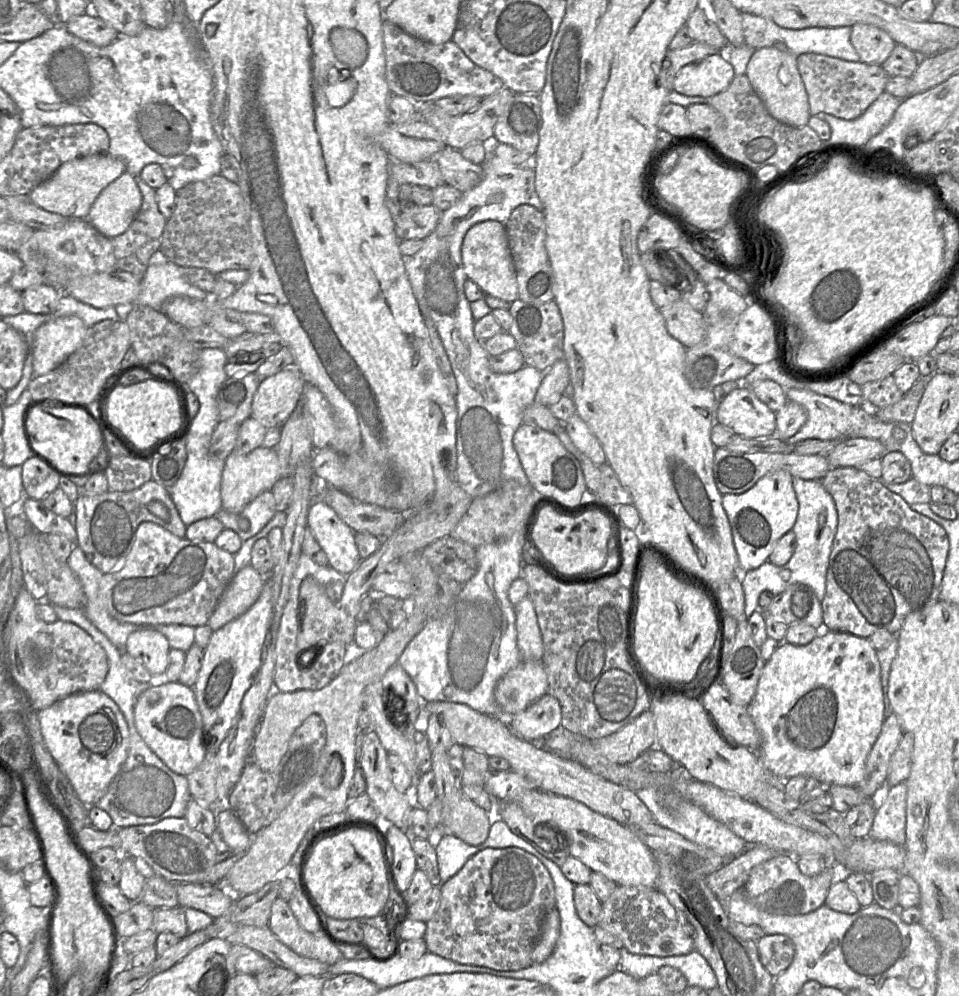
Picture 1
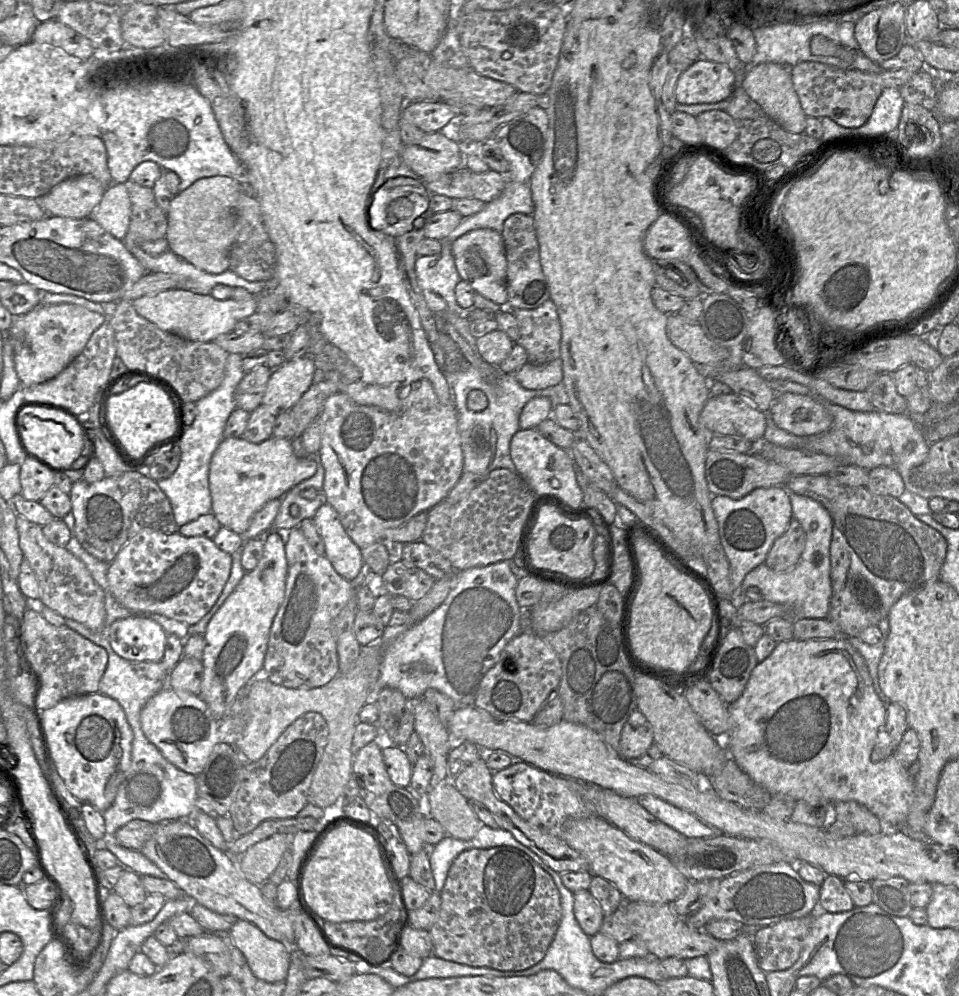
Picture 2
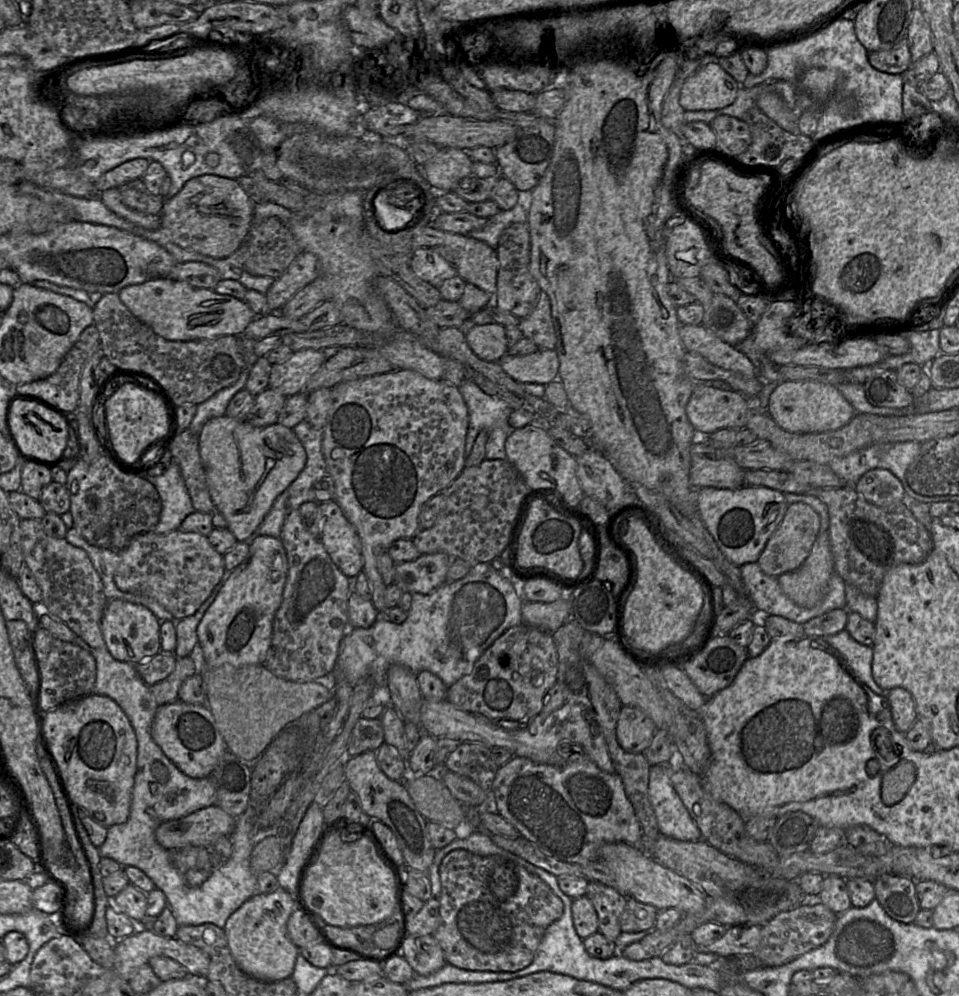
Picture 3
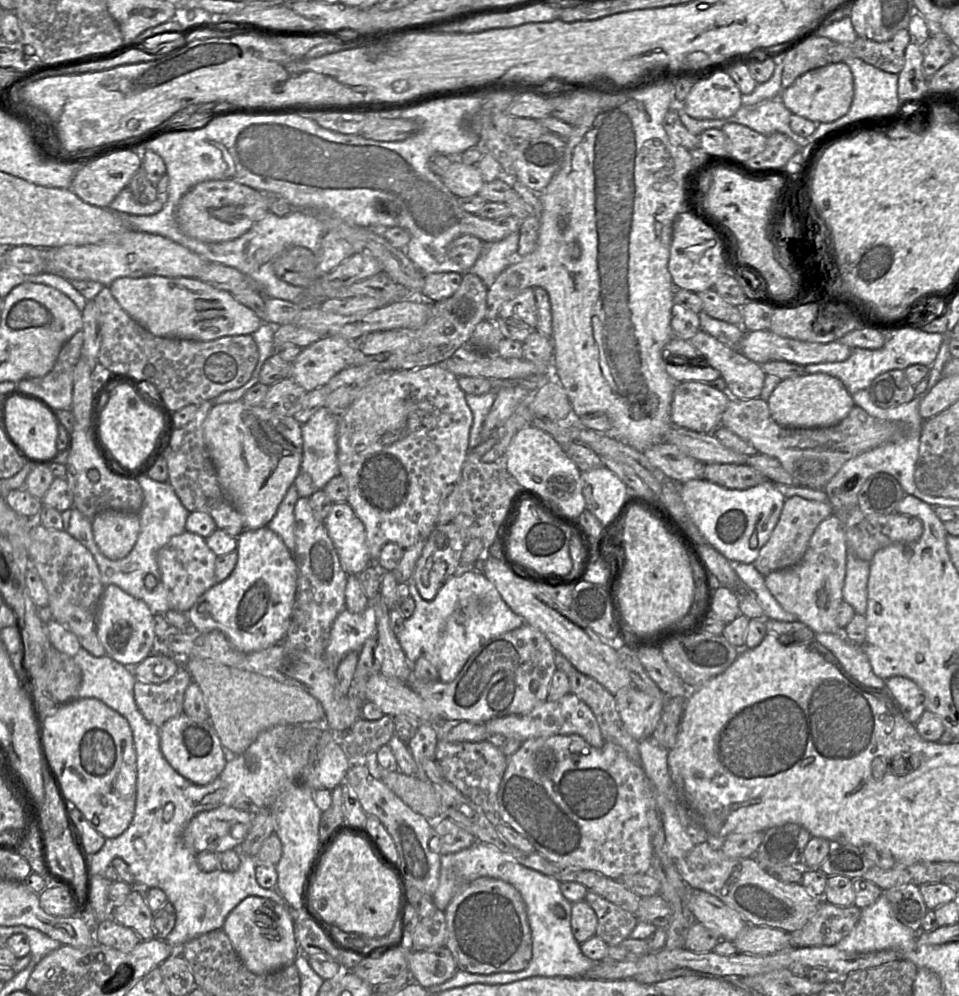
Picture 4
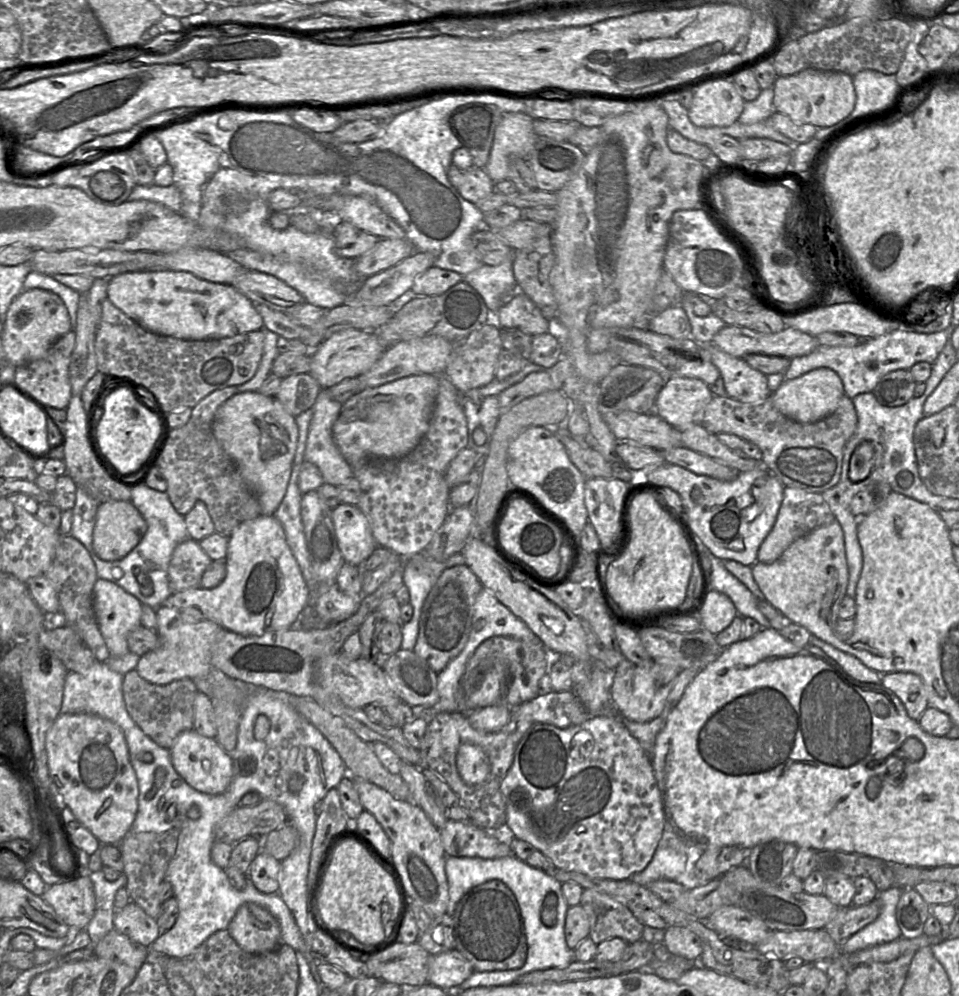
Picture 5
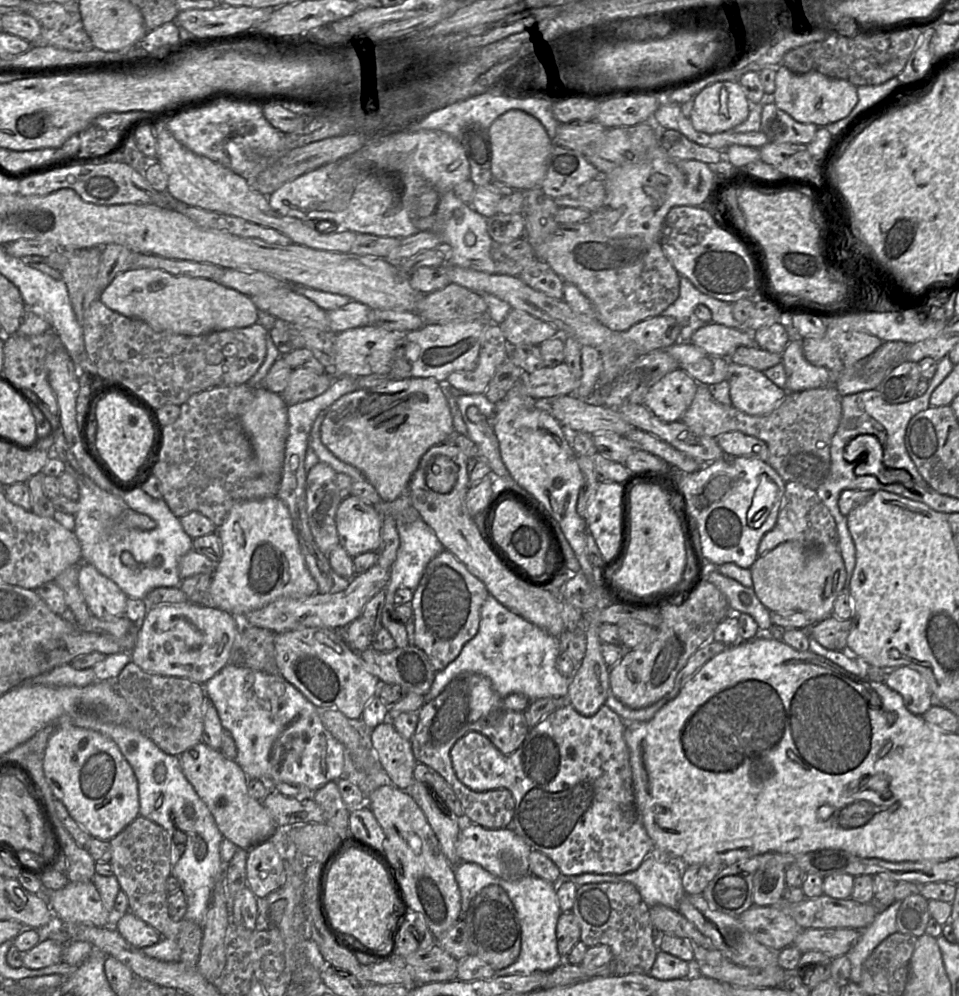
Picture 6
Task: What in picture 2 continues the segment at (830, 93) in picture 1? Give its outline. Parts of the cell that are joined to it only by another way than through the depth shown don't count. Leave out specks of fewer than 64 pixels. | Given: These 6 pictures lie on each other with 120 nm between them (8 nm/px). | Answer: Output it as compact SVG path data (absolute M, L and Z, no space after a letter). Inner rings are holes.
M804 61L791 68L794 89L807 117L829 117L847 128L858 128L866 123L882 91L889 87L900 88L915 73L907 69L886 70L880 73L843 70L818 62Z

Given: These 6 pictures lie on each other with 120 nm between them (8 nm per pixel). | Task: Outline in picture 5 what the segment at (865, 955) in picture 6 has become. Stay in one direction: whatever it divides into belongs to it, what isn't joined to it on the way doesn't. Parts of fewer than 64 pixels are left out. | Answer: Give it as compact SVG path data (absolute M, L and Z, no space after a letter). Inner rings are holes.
M896 886L879 892L878 901L881 905L879 917L845 940L841 944L841 952L852 954L902 937L896 919L896 908L903 891L903 888Z

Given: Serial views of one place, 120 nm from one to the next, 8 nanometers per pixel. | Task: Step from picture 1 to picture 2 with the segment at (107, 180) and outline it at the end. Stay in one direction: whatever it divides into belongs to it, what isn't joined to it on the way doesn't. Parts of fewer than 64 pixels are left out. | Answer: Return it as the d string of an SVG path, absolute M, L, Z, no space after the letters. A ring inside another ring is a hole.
M80 175L62 181L35 200L47 215L83 219L92 215L105 190L94 176Z

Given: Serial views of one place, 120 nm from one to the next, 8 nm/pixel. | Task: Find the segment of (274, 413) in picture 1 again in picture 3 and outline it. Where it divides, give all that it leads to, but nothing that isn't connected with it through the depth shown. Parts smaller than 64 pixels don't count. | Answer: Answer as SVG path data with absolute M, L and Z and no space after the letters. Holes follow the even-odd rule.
M313 349L293 353L283 364L272 366L268 388L287 398L303 392L330 355L331 352Z

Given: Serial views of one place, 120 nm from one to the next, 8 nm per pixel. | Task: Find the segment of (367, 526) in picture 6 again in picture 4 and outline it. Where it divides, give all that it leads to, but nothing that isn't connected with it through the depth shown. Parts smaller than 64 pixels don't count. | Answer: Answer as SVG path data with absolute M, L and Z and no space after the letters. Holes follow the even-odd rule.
M347 502L334 503L324 523L347 574L357 575L371 564L364 524Z

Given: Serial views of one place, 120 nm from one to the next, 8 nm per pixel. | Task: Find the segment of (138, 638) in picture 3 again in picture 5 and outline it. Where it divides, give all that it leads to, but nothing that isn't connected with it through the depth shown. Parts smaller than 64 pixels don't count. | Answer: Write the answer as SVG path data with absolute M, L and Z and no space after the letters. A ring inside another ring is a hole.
M98 577L93 587L93 608L111 656L128 654L128 634L141 625L140 600L116 583Z

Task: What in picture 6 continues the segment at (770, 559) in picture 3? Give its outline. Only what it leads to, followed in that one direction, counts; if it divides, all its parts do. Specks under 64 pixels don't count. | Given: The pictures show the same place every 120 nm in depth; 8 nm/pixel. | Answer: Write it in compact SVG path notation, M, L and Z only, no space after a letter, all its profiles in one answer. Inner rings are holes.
M793 481L786 482L776 524L762 537L758 546L758 556L765 555L779 544L787 541L798 541L804 546L826 546L837 543L835 520L817 495L816 490Z

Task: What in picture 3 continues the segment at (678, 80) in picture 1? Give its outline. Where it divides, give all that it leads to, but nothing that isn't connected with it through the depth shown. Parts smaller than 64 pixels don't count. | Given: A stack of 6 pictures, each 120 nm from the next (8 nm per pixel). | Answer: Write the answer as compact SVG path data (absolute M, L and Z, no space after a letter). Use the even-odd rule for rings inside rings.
M700 61L701 67L681 87L681 107L684 111L711 111L731 105L740 84L717 62Z

